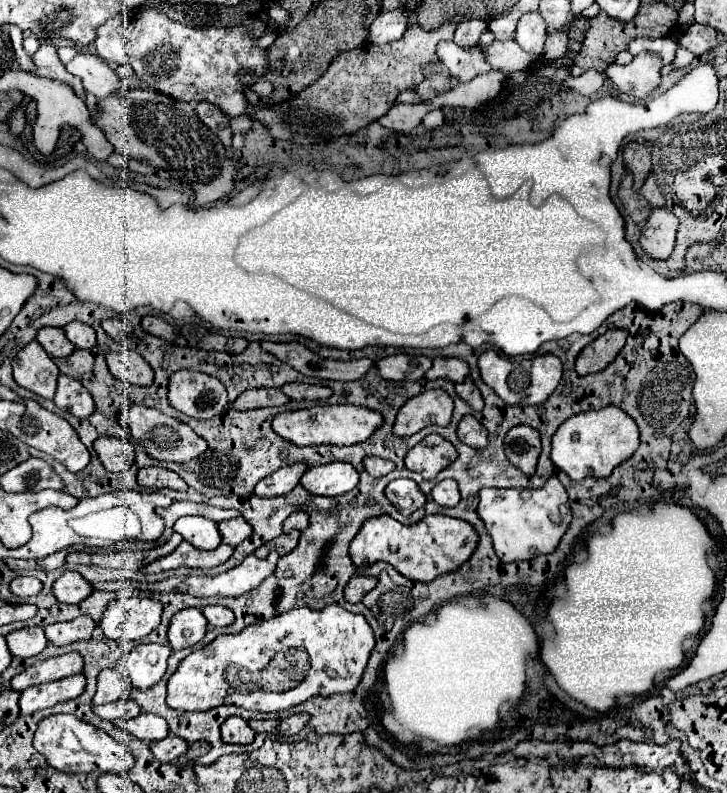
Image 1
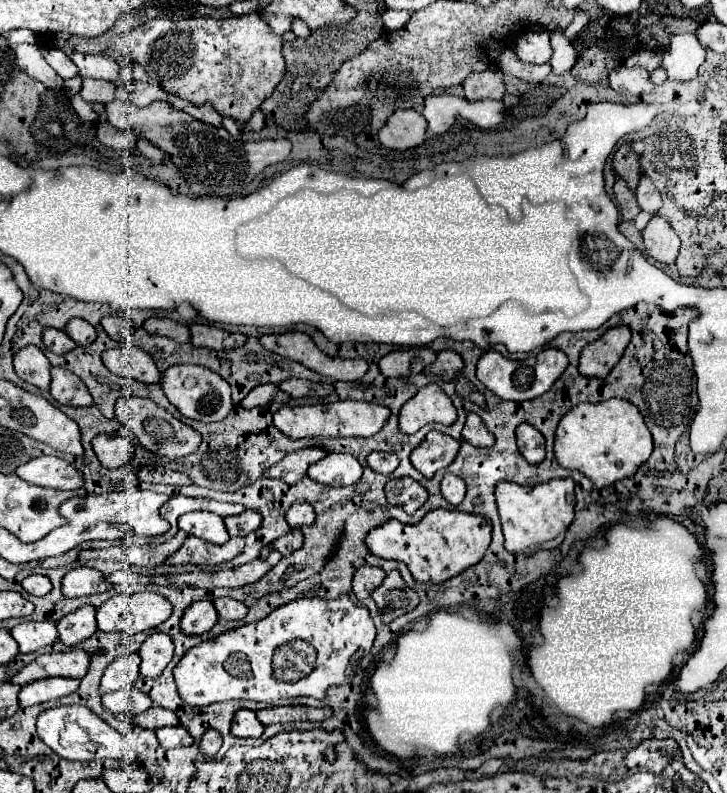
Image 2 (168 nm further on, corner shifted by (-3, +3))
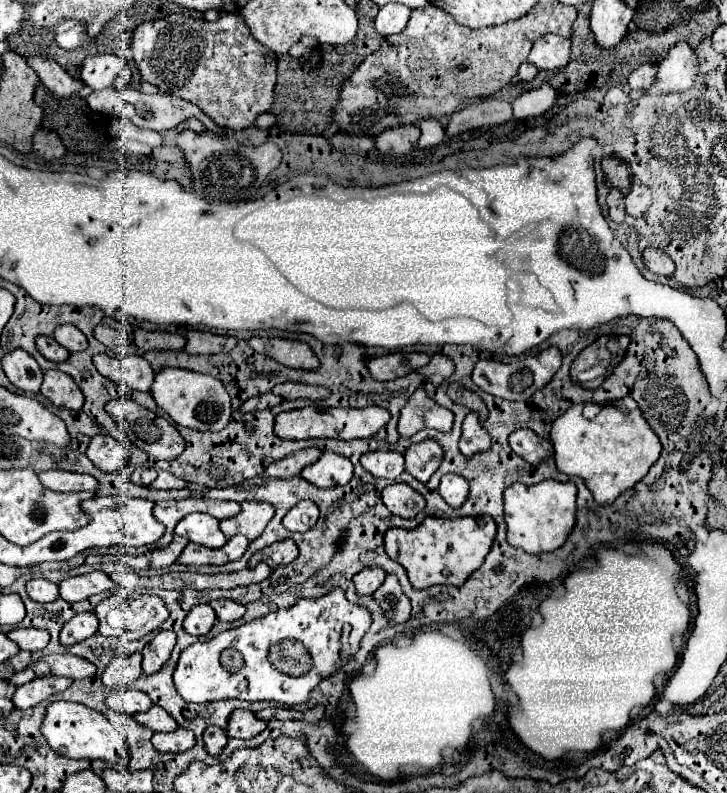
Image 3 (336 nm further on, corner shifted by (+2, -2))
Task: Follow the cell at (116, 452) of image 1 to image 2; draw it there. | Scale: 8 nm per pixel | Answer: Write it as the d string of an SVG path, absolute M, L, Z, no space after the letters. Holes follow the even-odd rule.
M99 434L93 438L93 450L105 468L121 468L133 458L131 444L121 436Z

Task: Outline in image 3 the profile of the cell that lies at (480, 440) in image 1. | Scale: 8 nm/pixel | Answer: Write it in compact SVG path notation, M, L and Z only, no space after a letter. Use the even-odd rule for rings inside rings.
M474 411L468 413L468 417L464 419L462 437L460 437L460 451L462 451L462 455L472 457L472 455L476 455L476 453L488 451L490 445L492 445L490 435L488 435L488 431L480 425L478 413L474 413Z

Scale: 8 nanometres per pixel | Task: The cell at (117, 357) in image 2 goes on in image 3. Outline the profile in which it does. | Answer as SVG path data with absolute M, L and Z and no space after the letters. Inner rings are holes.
M94 355L94 367L100 375L112 379L118 385L126 385L138 391L150 391L154 383L154 371L150 363L142 357L108 357L108 355Z

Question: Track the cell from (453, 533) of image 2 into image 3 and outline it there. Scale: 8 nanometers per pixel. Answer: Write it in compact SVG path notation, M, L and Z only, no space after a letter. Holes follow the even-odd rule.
M426 517L416 529L388 529L384 537L386 553L398 561L416 589L432 585L464 585L464 581L484 563L496 537L496 521L486 517L440 519Z

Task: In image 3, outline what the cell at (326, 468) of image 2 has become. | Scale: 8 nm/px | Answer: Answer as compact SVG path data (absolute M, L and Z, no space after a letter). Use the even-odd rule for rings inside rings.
M324 451L316 463L304 467L302 477L320 489L326 489L346 485L352 479L352 469L354 467L346 457L332 451Z

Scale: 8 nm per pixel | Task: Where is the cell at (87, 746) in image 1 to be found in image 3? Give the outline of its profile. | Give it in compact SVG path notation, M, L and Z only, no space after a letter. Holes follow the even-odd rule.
M54 701L48 705L44 723L42 723L42 735L50 743L50 747L70 759L102 759L110 761L114 765L128 765L128 741L122 731L116 731L110 721L80 703L72 701Z

